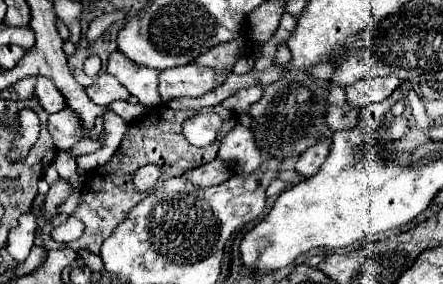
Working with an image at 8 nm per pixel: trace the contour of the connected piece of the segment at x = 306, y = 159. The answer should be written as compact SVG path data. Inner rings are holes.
M327 139L327 141L321 141L319 145L313 145L311 149L307 149L307 151L299 157L295 169L297 169L301 175L305 175L305 177L313 177L313 175L319 171L321 163L325 161L325 157L327 157L329 151L331 151L331 141L329 141L329 139Z

